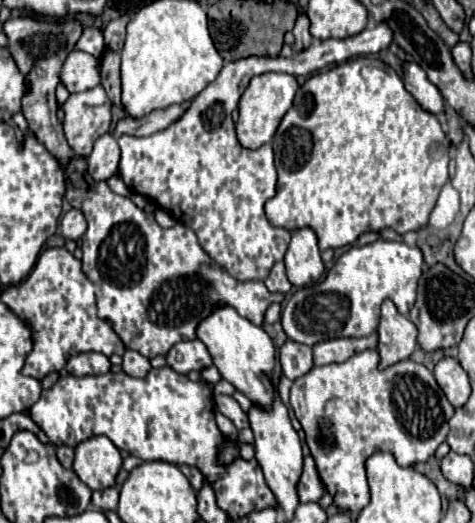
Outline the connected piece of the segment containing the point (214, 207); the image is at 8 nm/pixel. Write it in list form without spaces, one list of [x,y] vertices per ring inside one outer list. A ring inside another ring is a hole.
[[[379,23],[377,27],[365,29],[353,37],[315,41],[309,49],[295,53],[289,59],[249,57],[225,63],[217,79],[191,101],[191,107],[177,123],[147,137],[121,135],[117,139],[121,147],[121,179],[135,193],[141,193],[143,197],[157,201],[163,209],[173,211],[175,221],[189,225],[197,233],[199,245],[229,275],[241,281],[263,281],[273,263],[283,261],[291,233],[287,229],[273,227],[263,211],[265,201],[275,195],[277,183],[271,143],[265,143],[255,151],[241,147],[235,137],[231,111],[237,107],[253,75],[267,71],[289,73],[295,77],[311,75],[327,65],[343,63],[357,55],[379,53],[381,49],[387,49],[391,41],[391,27],[387,23]]]

